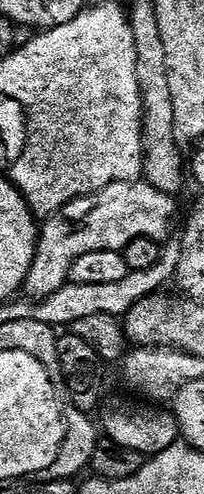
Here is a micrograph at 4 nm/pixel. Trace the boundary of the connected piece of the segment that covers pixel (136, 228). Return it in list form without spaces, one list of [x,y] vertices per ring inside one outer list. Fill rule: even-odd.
[[[145,180],[115,183],[96,193],[97,205],[78,220],[53,220],[46,228],[44,225],[37,242],[35,262],[25,279],[24,295],[40,298],[55,294],[55,290],[70,283],[70,272],[78,258],[92,251],[122,253],[129,241],[137,238],[164,241],[177,216],[177,204],[172,198],[168,191],[159,190]]]

